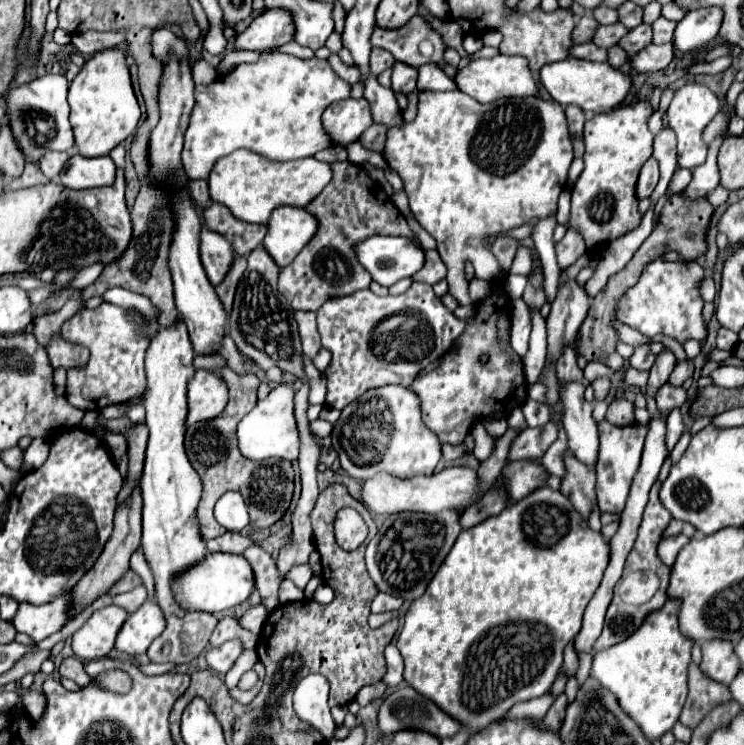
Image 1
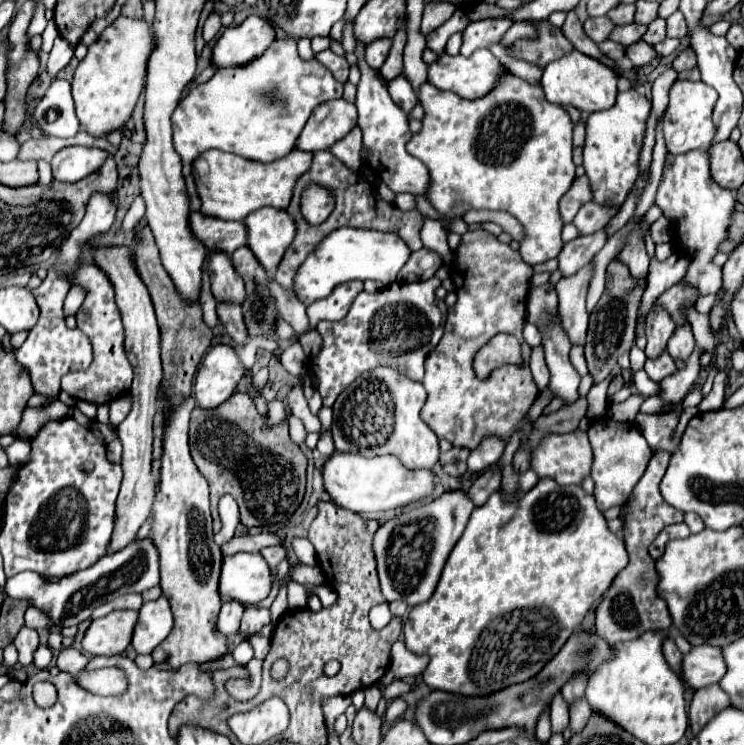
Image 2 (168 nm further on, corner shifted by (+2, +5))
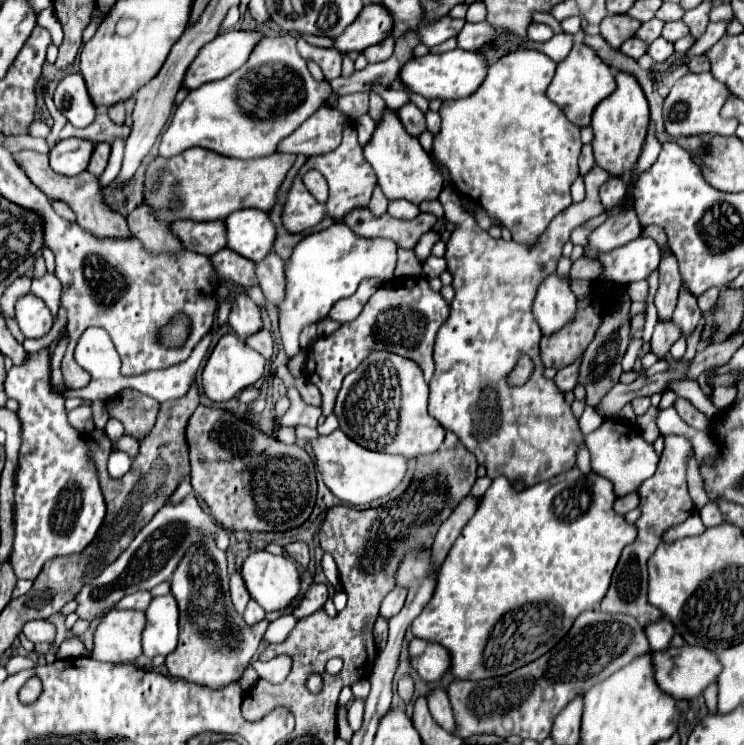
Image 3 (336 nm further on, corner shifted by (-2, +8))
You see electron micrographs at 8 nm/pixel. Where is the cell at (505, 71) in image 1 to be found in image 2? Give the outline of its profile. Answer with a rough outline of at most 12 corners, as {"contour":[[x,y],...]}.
{"contour":[[490,50],[442,54],[428,66],[438,90],[476,100],[504,66]]}

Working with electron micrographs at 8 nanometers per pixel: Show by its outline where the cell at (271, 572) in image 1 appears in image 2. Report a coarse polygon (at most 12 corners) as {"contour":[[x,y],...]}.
{"contour":[[284,546],[264,548],[260,554],[274,572],[276,564],[286,558]]}

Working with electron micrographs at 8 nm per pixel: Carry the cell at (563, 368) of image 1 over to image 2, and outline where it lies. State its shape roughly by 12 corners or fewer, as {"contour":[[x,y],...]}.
{"contour":[[594,260],[556,284],[562,326],[572,344],[584,344],[586,294]]}

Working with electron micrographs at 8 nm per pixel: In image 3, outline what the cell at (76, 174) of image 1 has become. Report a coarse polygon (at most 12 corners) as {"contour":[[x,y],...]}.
{"contour":[[62,139],[50,167],[66,177],[86,171],[94,143]]}

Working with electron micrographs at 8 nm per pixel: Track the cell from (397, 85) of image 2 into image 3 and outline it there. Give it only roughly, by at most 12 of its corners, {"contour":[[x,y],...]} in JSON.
{"contour":[[410,101],[398,109],[398,117],[410,135],[426,129],[424,113]]}

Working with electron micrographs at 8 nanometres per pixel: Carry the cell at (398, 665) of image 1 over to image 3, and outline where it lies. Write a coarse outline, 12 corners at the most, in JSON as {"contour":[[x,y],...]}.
{"contour":[[412,639],[410,667],[436,681],[448,671],[448,653],[436,643]]}

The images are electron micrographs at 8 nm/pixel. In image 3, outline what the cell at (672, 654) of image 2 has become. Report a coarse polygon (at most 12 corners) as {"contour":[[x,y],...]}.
{"contour":[[666,619],[646,627],[650,649],[666,651],[674,625]]}

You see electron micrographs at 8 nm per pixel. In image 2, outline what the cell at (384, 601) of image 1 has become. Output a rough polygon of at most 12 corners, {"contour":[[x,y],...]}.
{"contour":[[388,604],[374,606],[369,612],[372,628],[384,628],[392,614]]}

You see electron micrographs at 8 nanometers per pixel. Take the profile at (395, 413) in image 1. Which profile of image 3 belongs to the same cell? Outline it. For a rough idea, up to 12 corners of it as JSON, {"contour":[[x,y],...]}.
{"contour":[[372,351],[334,405],[358,445],[406,459],[436,453],[416,363]]}

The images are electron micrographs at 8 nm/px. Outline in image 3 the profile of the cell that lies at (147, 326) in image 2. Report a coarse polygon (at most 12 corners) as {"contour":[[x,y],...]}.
{"contour":[[14,155],[50,199],[66,201],[98,239],[128,239],[128,223],[104,205],[94,175],[62,177],[48,155]]}

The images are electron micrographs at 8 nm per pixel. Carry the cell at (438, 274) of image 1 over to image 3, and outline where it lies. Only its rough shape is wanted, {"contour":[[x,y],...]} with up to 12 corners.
{"contour":[[398,249],[394,277],[420,277],[422,261],[414,251]]}

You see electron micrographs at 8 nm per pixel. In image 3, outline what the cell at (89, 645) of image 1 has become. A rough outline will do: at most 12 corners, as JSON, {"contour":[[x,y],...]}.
{"contour":[[108,611],[90,657],[132,663],[142,655],[142,611]]}

